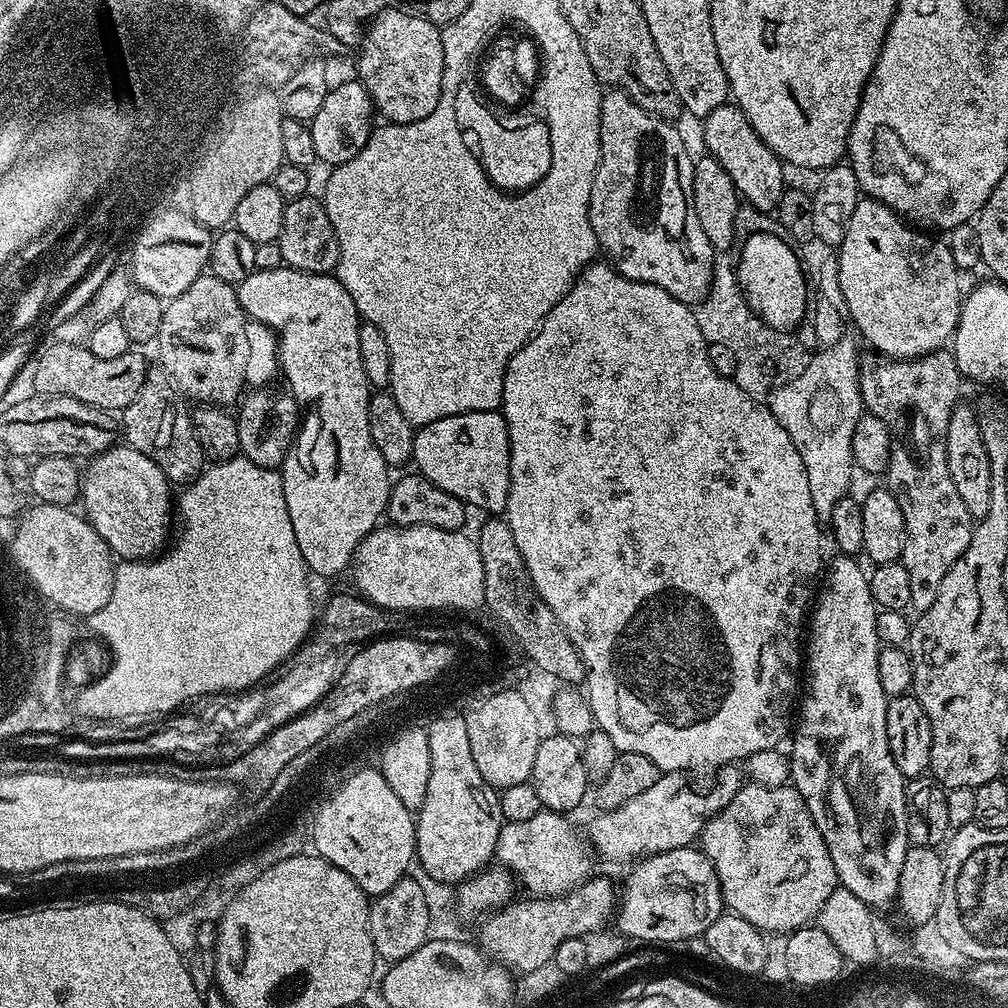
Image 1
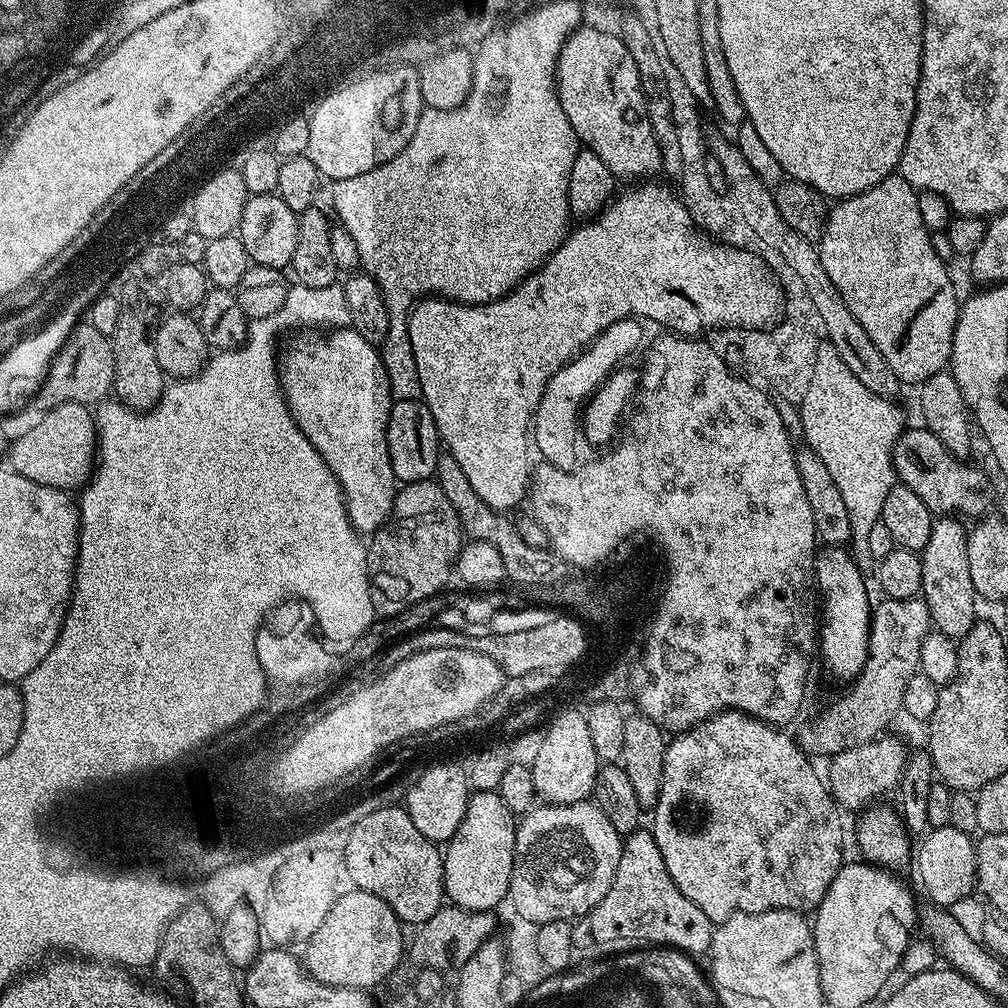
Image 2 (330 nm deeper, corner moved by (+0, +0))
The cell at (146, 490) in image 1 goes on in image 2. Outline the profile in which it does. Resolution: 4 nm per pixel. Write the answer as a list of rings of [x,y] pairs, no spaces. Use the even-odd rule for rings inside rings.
[[[63,404],[43,413],[38,420],[33,428],[26,429],[17,440],[15,437],[11,441],[12,471],[42,486],[83,489],[94,475],[94,461],[98,456],[95,415],[85,405]]]

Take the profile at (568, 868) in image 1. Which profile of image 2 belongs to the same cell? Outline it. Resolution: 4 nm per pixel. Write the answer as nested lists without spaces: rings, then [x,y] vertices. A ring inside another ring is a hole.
[[[594,802],[582,804],[544,804],[543,806],[533,807],[531,812],[525,812],[519,817],[516,826],[514,862],[510,870],[510,886],[508,887],[507,899],[512,901],[514,908],[518,910],[519,914],[522,914],[523,917],[530,919],[530,921],[536,924],[558,922],[559,920],[575,922],[580,917],[585,916],[590,910],[594,910],[594,906],[598,906],[598,902],[602,902],[602,898],[606,898],[606,890],[610,890],[610,886],[614,882],[614,870],[618,870],[621,843],[622,835],[614,826],[610,826],[610,818],[606,818],[606,814],[602,814],[602,810]]]

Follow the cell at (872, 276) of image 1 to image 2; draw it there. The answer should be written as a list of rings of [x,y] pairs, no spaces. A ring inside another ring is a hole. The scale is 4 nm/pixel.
[[[899,174],[887,176],[885,180],[870,186],[870,190],[866,190],[862,194],[837,199],[831,205],[824,233],[818,241],[820,261],[822,266],[827,266],[828,272],[832,273],[834,286],[838,290],[838,294],[842,294],[842,302],[846,302],[846,306],[850,306],[850,314],[854,314],[854,318],[858,318],[858,322],[862,322],[862,330],[866,330],[866,334],[870,334],[870,342],[874,342],[874,346],[878,346],[878,354],[882,354],[882,358],[886,358],[890,370],[894,370],[894,374],[905,385],[913,384],[913,386],[923,384],[926,378],[943,372],[949,367],[952,359],[956,320],[960,317],[962,307],[961,297],[956,297],[956,288],[952,285],[951,278],[948,277],[949,265],[941,260],[938,253],[935,252],[932,244],[933,233],[928,232],[927,226],[924,225],[924,212],[920,209],[919,198],[921,199],[917,189],[912,188],[910,182],[906,182],[906,178],[902,178]]]

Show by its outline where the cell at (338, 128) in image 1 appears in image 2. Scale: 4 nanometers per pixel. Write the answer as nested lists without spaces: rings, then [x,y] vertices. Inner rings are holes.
[[[419,71],[385,72],[378,77],[380,80],[356,84],[332,100],[325,95],[316,100],[316,109],[307,117],[310,142],[306,155],[321,177],[329,176],[332,182],[358,178],[358,174],[390,162],[410,142],[418,118],[426,111]]]

